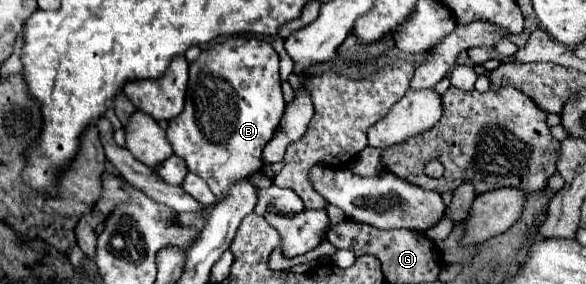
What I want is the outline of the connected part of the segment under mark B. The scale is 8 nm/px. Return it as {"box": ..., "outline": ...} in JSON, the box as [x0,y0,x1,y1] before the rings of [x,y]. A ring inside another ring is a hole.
{"box":[166,36,284,234],"outline":[[[237,36],[228,38],[226,42],[218,42],[208,50],[202,50],[200,58],[190,66],[186,108],[180,116],[168,122],[166,136],[174,148],[174,154],[178,158],[184,158],[184,162],[188,164],[188,170],[206,180],[216,196],[216,202],[202,204],[202,212],[190,212],[190,216],[186,216],[186,212],[178,214],[180,226],[190,226],[198,234],[202,234],[202,228],[210,220],[210,210],[214,210],[226,198],[230,186],[262,168],[262,150],[276,132],[282,116],[284,100],[278,76],[278,54],[270,42]]]}

